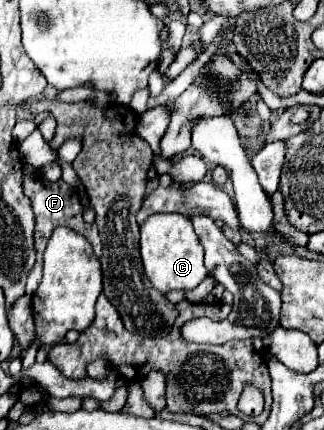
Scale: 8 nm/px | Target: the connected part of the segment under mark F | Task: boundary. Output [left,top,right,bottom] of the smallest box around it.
[22,176,102,296]

